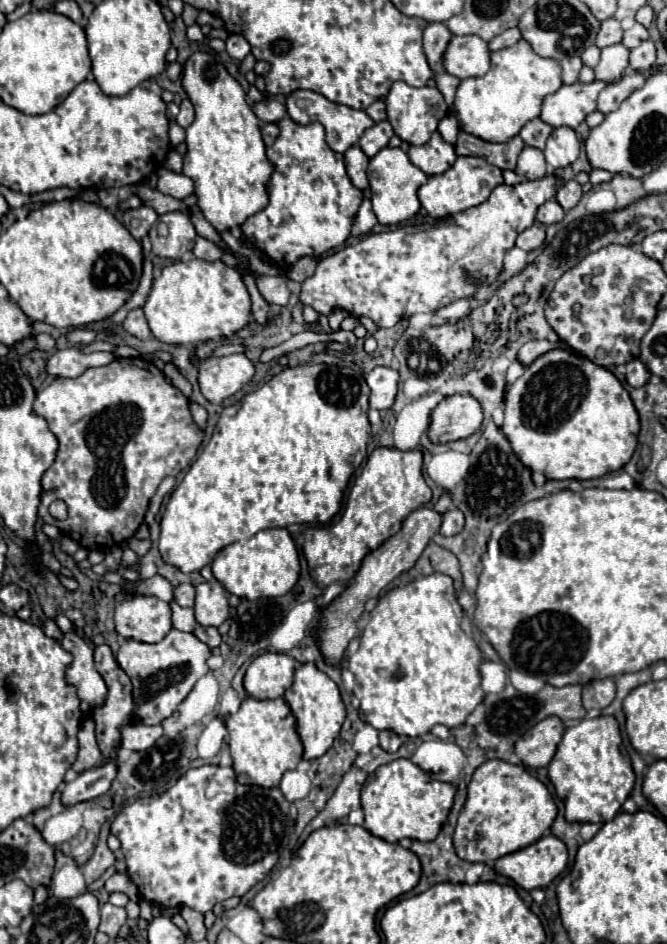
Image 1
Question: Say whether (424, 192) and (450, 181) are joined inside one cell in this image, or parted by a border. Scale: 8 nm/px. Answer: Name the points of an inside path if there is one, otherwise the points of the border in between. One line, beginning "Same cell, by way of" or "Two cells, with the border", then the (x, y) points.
Same cell, by way of (434, 186)

